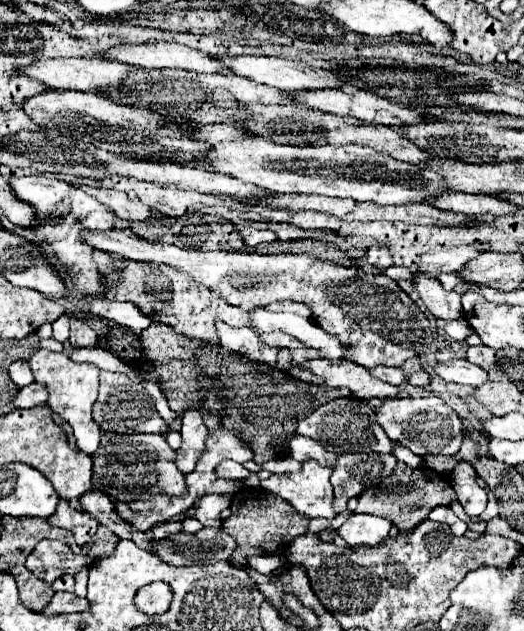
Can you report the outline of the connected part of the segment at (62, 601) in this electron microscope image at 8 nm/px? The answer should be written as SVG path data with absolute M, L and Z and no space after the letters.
M56 593L50 603L42 609L44 615L62 615L62 613L78 613L78 611L86 611L88 609L88 601L82 597L76 597L74 593Z

